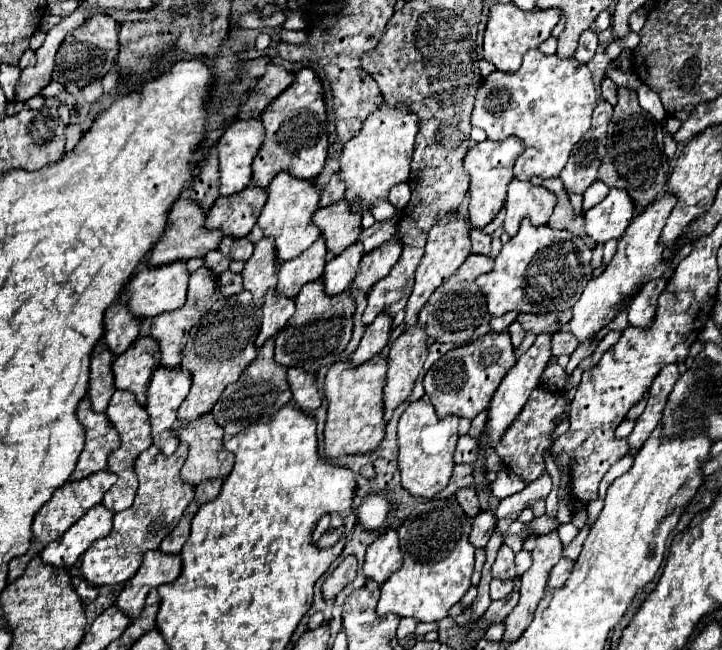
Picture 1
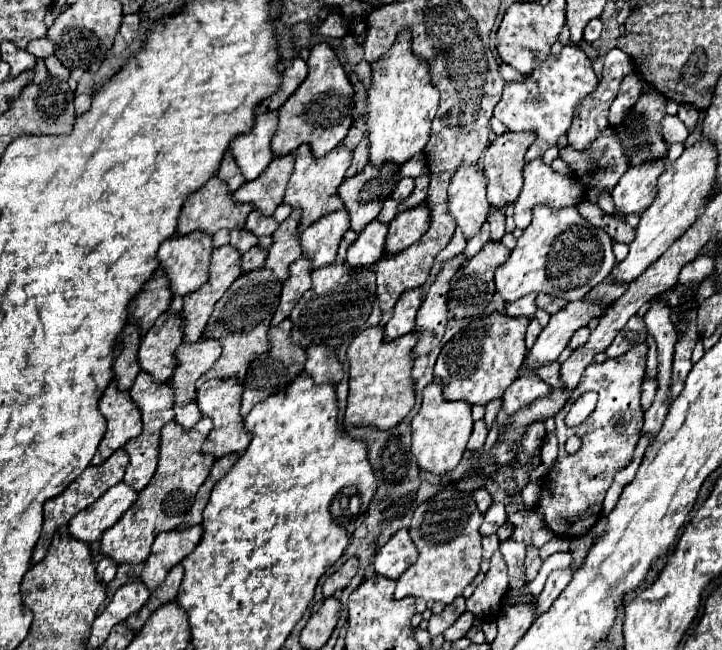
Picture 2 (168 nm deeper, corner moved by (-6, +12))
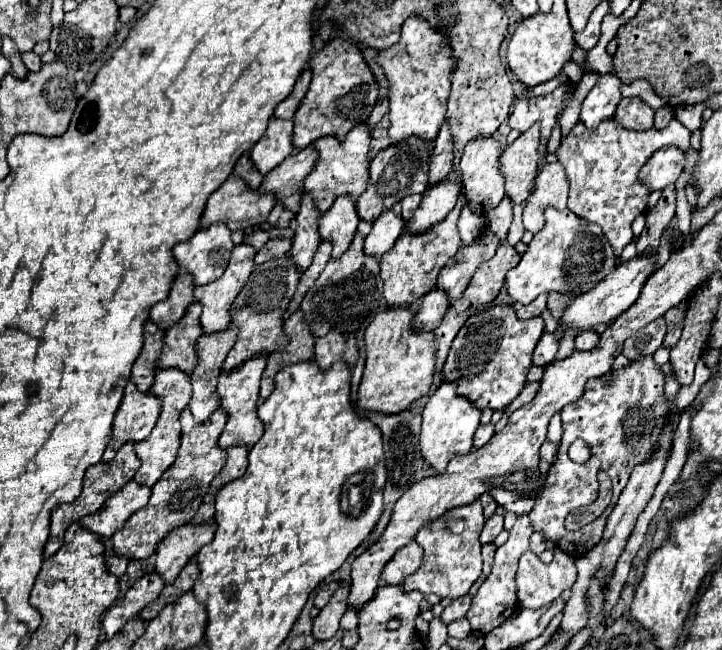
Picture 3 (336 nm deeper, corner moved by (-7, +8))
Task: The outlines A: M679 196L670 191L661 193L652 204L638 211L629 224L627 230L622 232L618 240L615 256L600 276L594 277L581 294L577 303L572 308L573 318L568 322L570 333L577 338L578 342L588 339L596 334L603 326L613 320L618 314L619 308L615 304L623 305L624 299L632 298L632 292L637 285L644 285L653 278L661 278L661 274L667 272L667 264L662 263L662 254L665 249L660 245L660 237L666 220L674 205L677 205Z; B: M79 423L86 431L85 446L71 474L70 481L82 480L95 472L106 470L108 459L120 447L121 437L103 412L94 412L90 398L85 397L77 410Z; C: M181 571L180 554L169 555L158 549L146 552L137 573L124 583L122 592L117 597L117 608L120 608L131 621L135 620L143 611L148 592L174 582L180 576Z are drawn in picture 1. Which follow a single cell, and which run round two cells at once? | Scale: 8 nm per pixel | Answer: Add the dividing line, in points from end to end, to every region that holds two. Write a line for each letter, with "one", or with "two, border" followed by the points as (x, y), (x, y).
A: one
B: one
C: one

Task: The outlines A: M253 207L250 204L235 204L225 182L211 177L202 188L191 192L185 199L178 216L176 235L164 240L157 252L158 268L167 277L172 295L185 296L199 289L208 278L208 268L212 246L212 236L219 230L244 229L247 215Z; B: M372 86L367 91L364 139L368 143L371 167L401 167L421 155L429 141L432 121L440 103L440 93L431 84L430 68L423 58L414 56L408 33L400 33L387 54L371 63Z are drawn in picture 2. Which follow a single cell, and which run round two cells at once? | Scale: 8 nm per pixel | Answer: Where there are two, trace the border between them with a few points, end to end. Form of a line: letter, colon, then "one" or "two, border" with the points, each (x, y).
A: two, border (175, 235), (185, 235), (198, 230), (211, 236)
B: one

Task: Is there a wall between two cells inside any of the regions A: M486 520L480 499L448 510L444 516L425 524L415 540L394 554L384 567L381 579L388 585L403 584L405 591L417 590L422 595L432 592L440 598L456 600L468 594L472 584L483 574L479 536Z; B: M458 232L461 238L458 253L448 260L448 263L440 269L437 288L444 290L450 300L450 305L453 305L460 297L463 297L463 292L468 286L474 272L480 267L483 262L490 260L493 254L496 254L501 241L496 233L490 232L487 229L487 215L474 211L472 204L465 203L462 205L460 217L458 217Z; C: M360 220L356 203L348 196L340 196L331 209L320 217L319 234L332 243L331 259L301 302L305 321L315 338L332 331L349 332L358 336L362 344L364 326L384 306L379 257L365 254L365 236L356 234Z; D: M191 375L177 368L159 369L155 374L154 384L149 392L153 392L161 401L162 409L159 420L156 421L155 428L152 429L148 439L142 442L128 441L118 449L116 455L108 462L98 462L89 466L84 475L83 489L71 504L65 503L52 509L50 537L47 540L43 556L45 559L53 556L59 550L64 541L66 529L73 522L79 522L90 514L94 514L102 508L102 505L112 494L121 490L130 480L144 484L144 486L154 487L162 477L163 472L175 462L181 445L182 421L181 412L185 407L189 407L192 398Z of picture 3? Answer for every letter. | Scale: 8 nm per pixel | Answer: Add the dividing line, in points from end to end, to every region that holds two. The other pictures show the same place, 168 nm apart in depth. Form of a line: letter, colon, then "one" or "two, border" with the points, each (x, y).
A: two, border (414, 541), (422, 549), (421, 563), (403, 580), (403, 583)
B: two, border (486, 228), (469, 243), (461, 243)
C: two, border (355, 233), (348, 247), (340, 255), (331, 258)
D: two, border (135, 443), (133, 449), (140, 464), (133, 478)

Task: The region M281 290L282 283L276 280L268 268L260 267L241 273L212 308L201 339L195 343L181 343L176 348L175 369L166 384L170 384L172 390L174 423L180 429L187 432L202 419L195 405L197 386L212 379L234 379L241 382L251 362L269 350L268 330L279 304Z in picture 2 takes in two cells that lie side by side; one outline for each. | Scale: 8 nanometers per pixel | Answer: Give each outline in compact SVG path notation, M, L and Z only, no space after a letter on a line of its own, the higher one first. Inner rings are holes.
M265 267L241 273L241 276L231 284L212 308L212 314L202 334L203 339L212 339L220 344L221 356L213 367L199 378L197 386L212 379L234 379L241 382L245 378L251 362L270 348L268 330L279 304L281 290L282 283Z
M201 339L195 343L184 344L176 348L175 352L175 369L173 369L172 375L169 377L169 381L166 384L170 384L170 390L174 399L174 405L172 405L172 412L174 412L174 423L180 426L180 429L187 432L191 430L201 419L202 415L198 407L195 405L197 381L199 378L206 374L216 360L221 356L222 348L220 344L216 343L212 339Z

